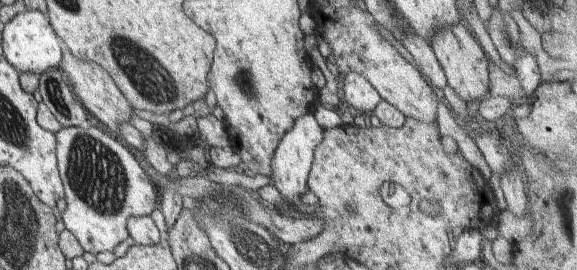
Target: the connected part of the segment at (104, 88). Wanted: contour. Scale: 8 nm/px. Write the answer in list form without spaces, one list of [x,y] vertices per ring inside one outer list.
[[[62,45],[62,60],[59,67],[68,77],[74,94],[79,98],[84,108],[93,113],[101,123],[105,123],[113,134],[115,133],[121,139],[121,134],[118,133],[119,124],[123,122],[129,123],[130,117],[135,114],[131,109],[132,105],[115,85],[111,75],[97,62],[75,57],[65,45]]]

